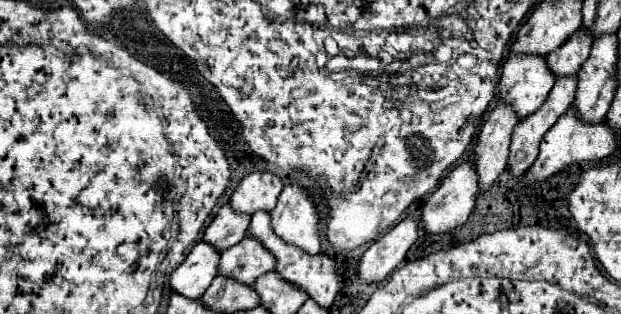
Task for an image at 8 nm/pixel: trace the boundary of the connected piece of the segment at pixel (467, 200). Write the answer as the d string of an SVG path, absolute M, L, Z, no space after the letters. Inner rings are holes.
M465 161L459 167L451 169L445 175L445 179L441 181L441 185L437 187L437 191L421 207L421 225L423 225L425 233L431 233L431 235L445 233L445 231L451 231L451 229L463 225L475 207L477 191L479 191L477 175L475 175L471 161Z

